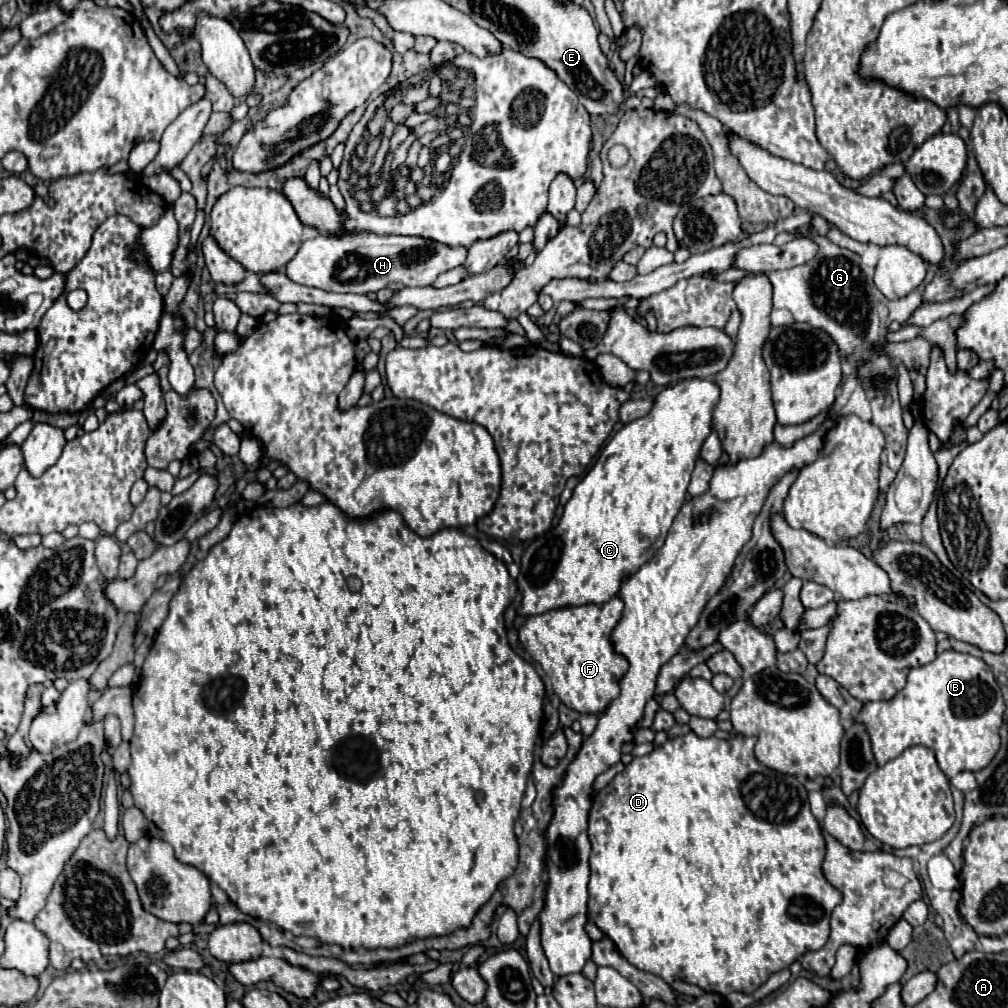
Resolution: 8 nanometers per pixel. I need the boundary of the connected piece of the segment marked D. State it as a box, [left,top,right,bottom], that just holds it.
[588,732,842,994]

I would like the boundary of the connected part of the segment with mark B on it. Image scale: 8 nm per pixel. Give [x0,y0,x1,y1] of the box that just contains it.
[858,650,1004,778]

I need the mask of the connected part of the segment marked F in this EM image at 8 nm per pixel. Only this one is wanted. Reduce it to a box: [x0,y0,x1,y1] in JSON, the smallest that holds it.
[518,596,628,714]

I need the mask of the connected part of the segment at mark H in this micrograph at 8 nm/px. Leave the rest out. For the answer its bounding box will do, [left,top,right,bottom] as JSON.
[286,232,468,294]

